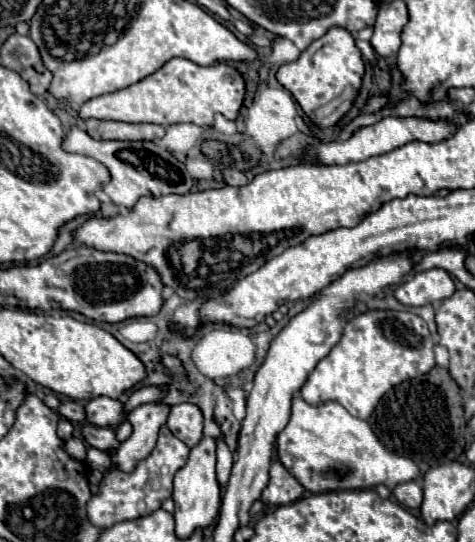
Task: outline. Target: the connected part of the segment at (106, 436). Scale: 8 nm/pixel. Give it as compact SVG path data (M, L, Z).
M83 425L81 437L89 447L107 451L111 447L117 447L119 441L115 439L115 431L111 427L97 427L97 425Z

